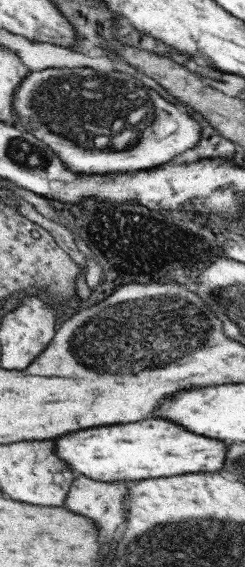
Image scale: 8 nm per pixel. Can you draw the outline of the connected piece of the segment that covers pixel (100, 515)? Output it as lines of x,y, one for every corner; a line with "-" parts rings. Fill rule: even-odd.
79,474
73,480
67,499
62,506
69,509
71,513
77,513
77,515
93,521
99,529
99,541
109,543
113,539
113,533
117,531
117,527
125,522
127,509
125,507
121,509
121,505
127,496
129,496
129,483
125,481
95,481
95,479
89,479
89,477

